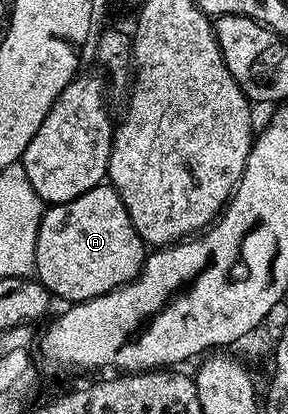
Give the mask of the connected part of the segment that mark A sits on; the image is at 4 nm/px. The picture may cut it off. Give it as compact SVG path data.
M103 183L76 199L65 201L63 205L50 205L43 212L40 231L36 235L34 268L37 280L55 298L63 297L66 303L77 303L91 301L93 297L99 297L133 281L142 272L142 264L147 256L148 246L136 227L132 227L132 219L120 195L109 184Z

